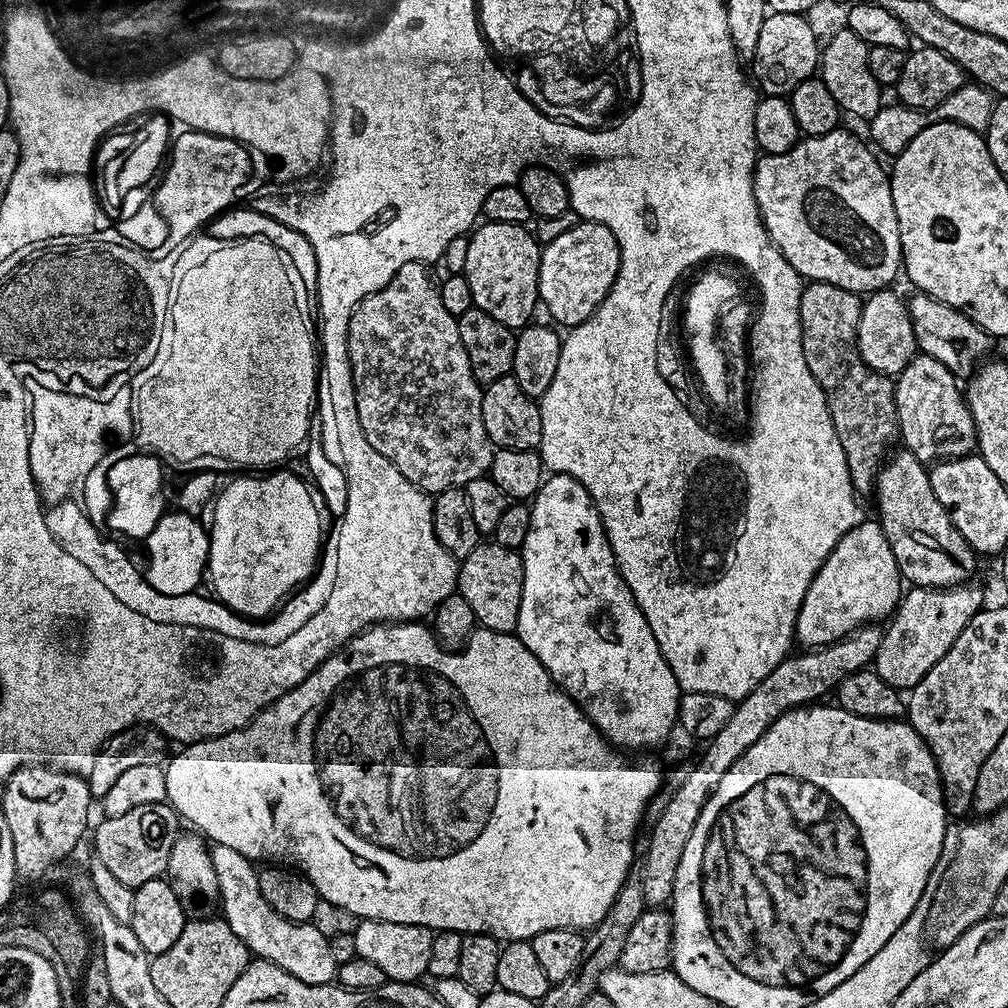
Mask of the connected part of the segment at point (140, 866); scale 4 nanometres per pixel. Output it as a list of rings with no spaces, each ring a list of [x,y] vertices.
[[[171,804],[137,806],[127,814],[104,816],[101,821],[96,828],[94,856],[120,882],[134,890],[146,882],[161,879],[167,873],[170,850],[174,850],[174,842],[182,832],[182,821]]]

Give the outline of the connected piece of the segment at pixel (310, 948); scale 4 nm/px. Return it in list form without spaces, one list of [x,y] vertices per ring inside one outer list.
[[[212,844],[210,851],[214,874],[218,874],[218,904],[221,909],[224,907],[223,920],[229,924],[233,934],[245,943],[251,955],[269,960],[271,964],[276,964],[307,984],[333,983],[338,976],[338,966],[334,962],[334,954],[330,954],[329,937],[318,934],[318,930],[310,922],[295,924],[275,912],[258,886],[257,869],[253,861],[238,854],[238,850],[230,850],[230,846]]]

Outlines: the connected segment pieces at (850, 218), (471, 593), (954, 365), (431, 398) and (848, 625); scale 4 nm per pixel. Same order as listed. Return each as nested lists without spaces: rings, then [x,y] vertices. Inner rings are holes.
[[[844,131],[804,136],[786,154],[761,155],[752,176],[754,198],[773,246],[801,278],[842,286],[842,290],[857,294],[871,294],[889,287],[896,271],[901,271],[898,214],[894,214],[892,182],[885,165],[880,165],[881,157],[867,143],[864,145],[858,137]]]
[[[481,542],[459,565],[458,595],[469,603],[475,623],[492,632],[515,633],[518,606],[522,606],[523,555],[517,549],[495,542]]]
[[[919,290],[911,294],[913,296],[909,295],[906,303],[910,322],[914,326],[917,349],[923,355],[942,362],[942,366],[946,366],[956,377],[971,377],[985,357],[989,355],[987,352],[994,344],[993,337],[982,331],[973,320],[966,318],[958,310],[946,306],[946,302],[938,302],[933,296],[927,296],[925,292]]]
[[[406,262],[394,278],[382,290],[378,290],[372,296],[368,296],[362,303],[352,311],[350,326],[348,327],[348,357],[350,358],[350,370],[354,382],[354,398],[358,406],[358,422],[362,422],[362,430],[366,434],[366,442],[382,454],[411,484],[418,486],[423,492],[435,494],[445,492],[447,488],[463,488],[474,478],[485,475],[492,467],[492,453],[494,445],[486,434],[486,426],[482,422],[482,398],[484,393],[482,386],[474,378],[470,370],[470,358],[466,358],[466,346],[462,346],[462,338],[458,338],[458,319],[442,306],[442,294],[437,277],[432,277],[432,272],[427,263]]]
[[[861,519],[858,526],[841,535],[838,546],[830,550],[818,574],[814,574],[798,610],[795,643],[811,650],[880,622],[876,620],[887,621],[900,602],[900,584],[900,567],[882,526],[875,519]]]

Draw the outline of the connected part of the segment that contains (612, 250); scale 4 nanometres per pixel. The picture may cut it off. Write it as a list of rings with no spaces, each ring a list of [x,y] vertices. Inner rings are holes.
[[[593,220],[575,224],[540,249],[539,303],[548,307],[557,325],[565,324],[565,329],[571,330],[586,322],[602,301],[607,300],[619,269],[620,247],[614,234]]]

